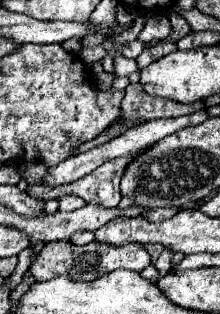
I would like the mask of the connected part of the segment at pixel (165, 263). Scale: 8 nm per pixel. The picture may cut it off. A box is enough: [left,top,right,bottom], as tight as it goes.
[154,248,172,278]

